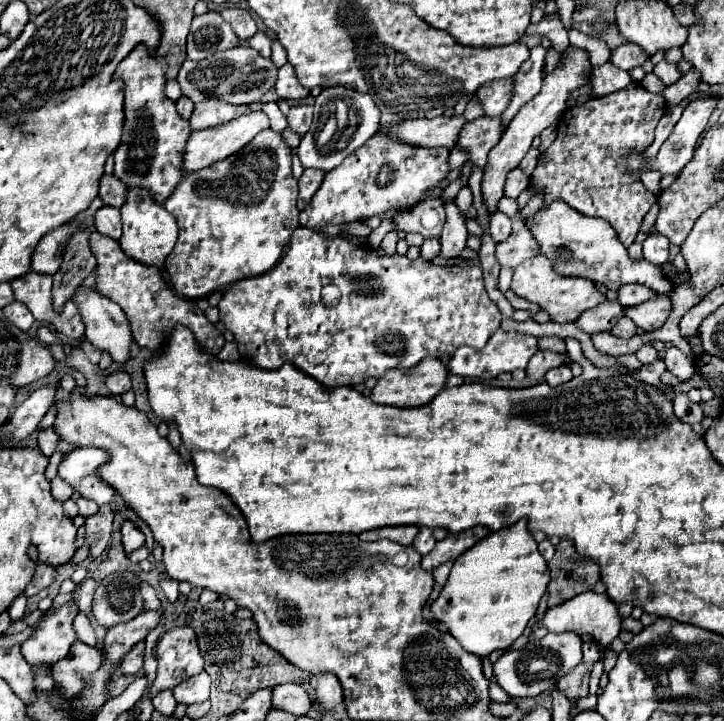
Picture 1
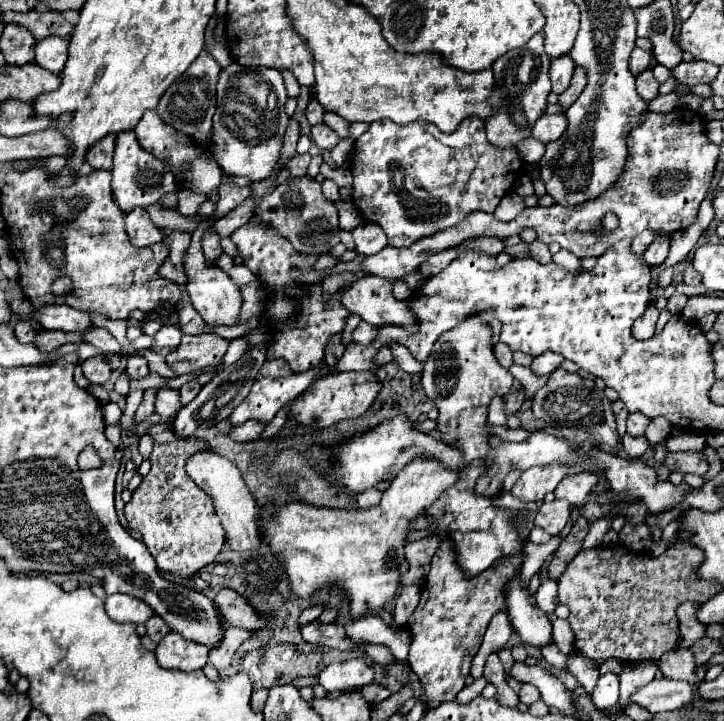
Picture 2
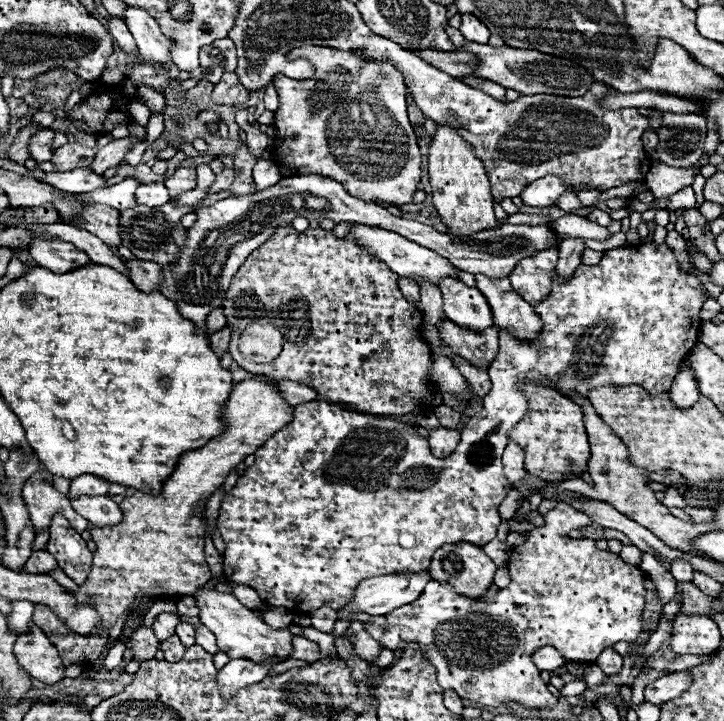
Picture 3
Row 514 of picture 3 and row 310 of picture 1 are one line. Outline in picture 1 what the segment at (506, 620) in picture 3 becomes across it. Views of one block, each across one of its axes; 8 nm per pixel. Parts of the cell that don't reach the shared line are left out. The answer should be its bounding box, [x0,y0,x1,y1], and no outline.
[510,256,606,323]

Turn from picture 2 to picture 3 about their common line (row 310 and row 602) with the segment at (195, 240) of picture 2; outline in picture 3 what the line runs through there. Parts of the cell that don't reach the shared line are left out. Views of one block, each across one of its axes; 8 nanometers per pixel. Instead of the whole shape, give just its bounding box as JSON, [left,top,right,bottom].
[194,588,292,664]

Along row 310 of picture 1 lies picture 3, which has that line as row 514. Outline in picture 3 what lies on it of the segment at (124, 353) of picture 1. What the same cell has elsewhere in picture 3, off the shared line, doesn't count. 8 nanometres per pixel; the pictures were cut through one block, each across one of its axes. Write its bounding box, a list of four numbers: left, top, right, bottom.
[72,496,124,526]

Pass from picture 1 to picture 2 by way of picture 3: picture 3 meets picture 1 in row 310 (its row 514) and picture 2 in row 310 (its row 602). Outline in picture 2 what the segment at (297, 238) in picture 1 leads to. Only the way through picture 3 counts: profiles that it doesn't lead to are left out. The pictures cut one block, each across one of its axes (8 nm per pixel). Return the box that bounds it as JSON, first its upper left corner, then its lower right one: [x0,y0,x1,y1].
[230,218,348,372]

